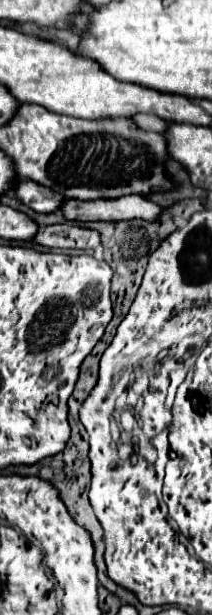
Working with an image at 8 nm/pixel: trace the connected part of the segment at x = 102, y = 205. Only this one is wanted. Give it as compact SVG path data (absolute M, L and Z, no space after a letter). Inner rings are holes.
M123 195L119 199L65 199L61 213L69 221L121 221L121 219L147 219L155 221L161 207L141 195Z

